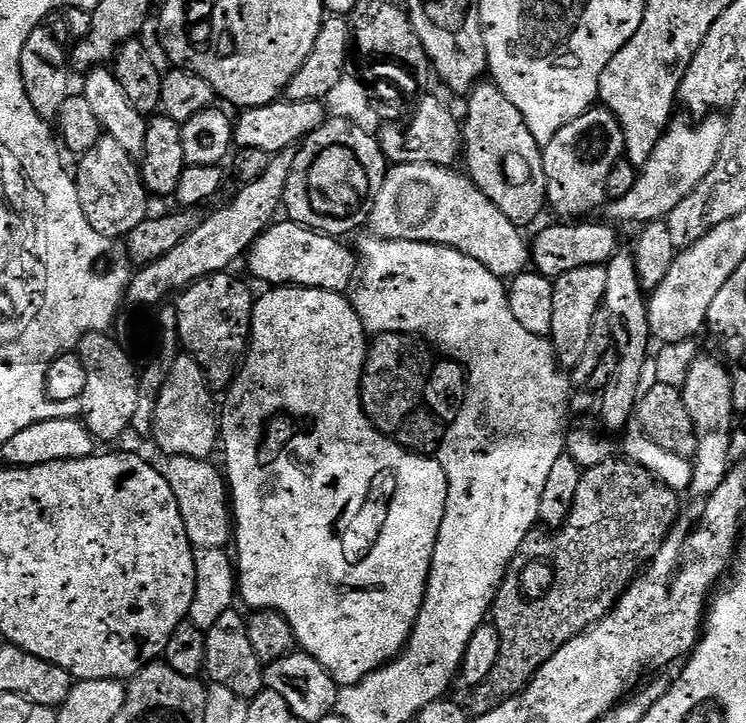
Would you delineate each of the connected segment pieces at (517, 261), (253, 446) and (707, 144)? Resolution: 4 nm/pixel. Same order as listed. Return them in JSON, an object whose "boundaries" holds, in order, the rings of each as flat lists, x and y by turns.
{"boundaries":[[[392,164,385,171,384,181,375,189,374,195,370,201,370,207,366,212,366,224,369,224,371,235,379,236,381,239,387,240,409,240,410,242,418,242,419,244,442,244,445,248,456,248,462,254,466,254,470,258,474,258,478,262,482,262,482,266,486,266,486,270,490,270,490,274,501,278,514,278,521,272,525,271,530,264,530,246,526,241,521,229,513,220,506,218,506,214,502,214,502,210,498,210,498,206,494,206,494,202,490,202,490,198,486,198,486,194,482,194,482,190,478,190,475,184,463,171,452,172,451,167,443,164]],[[273,287,261,300,259,297,255,301,250,347,236,373,236,379,227,389,228,401,222,404,222,419,219,421,222,452,224,448,223,467,230,489,230,508,234,513,234,564,238,569,239,599,244,599,252,610,273,608,275,612,280,612,286,622,290,622,297,645,322,662,322,666,340,686,357,684,363,676,368,676,375,668,398,656,408,643,408,635,424,601,424,588,428,584,428,571,448,497,446,474,439,459,407,452,391,435,379,432,368,421,360,401,360,379,364,373,369,343,369,337,347,295,327,292,325,288]],[[708,114,701,124,687,124,680,120,669,123,663,136,650,154,650,162,639,169,632,189,621,200,616,200,609,210,609,216,622,222,645,224,652,220,665,219,668,214,668,178,705,178,710,173,722,148,725,130,725,117,720,114]]]}

